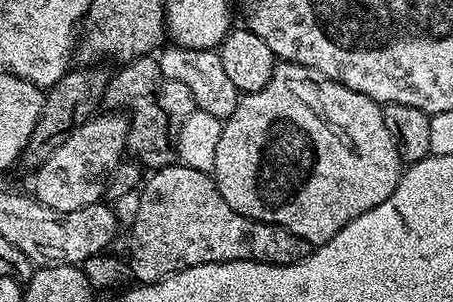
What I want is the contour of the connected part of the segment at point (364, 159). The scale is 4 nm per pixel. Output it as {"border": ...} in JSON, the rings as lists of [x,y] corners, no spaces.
{"border":[[[278,63],[274,66],[274,78],[260,91],[245,94],[239,100],[236,111],[232,111],[232,115],[225,118],[220,143],[216,143],[216,163],[212,176],[224,203],[228,203],[232,211],[250,217],[253,221],[284,227],[292,231],[292,235],[300,235],[300,239],[304,239],[310,246],[317,247],[328,243],[332,235],[340,232],[352,219],[364,215],[364,211],[372,211],[376,203],[384,203],[384,199],[388,199],[388,195],[396,191],[396,183],[401,179],[403,172],[404,162],[396,151],[396,143],[392,143],[392,135],[388,135],[388,127],[384,127],[382,106],[377,101],[373,101],[368,95],[360,95],[344,87],[339,81],[315,79],[311,70],[305,69],[302,65]]]}

